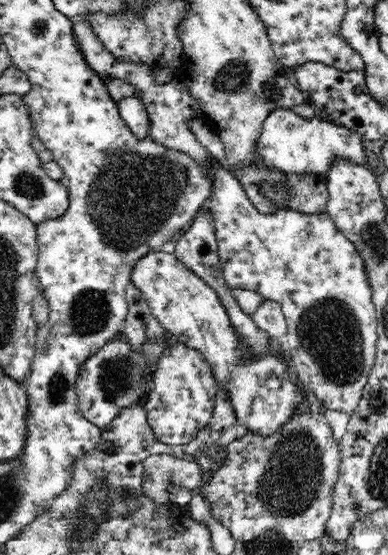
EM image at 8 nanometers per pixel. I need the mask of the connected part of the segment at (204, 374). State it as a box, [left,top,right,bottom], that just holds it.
[144,343,220,445]

